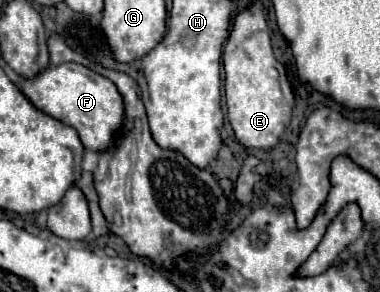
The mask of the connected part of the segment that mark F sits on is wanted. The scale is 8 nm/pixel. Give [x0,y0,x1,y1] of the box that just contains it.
[19,63,125,153]

